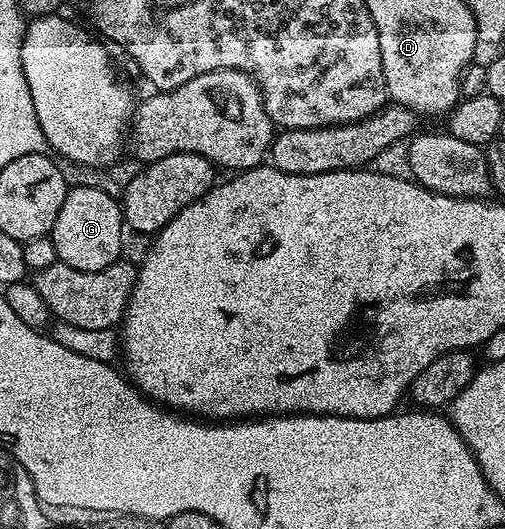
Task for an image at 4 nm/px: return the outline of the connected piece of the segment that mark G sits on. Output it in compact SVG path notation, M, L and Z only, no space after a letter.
M75 186L68 189L65 204L61 204L61 212L57 212L57 220L53 224L49 237L53 240L53 248L57 248L59 261L69 264L69 268L77 268L81 272L101 272L114 262L120 261L123 250L123 208L111 194L106 194L99 186Z

